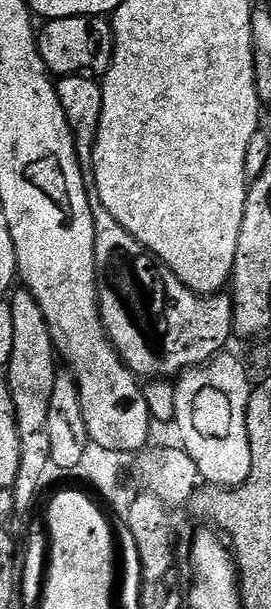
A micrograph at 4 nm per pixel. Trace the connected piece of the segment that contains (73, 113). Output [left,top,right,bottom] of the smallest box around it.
[55,74,234,380]

